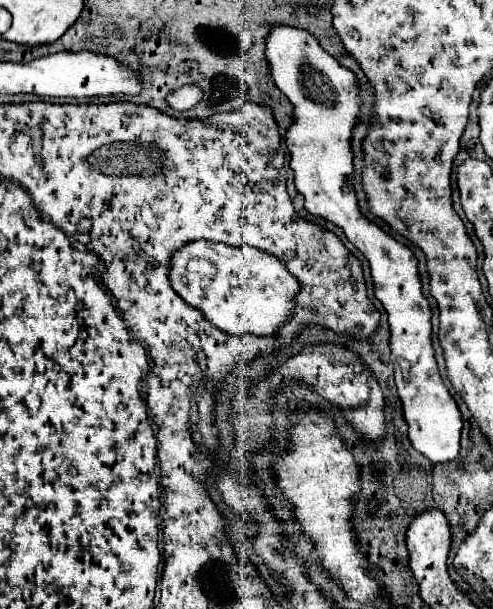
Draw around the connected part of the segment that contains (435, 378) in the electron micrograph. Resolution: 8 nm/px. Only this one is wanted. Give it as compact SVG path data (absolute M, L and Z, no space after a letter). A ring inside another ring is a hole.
M276 25L272 27L268 39L266 39L266 59L270 63L272 69L272 77L276 87L290 99L290 103L294 105L294 123L286 133L286 145L290 149L292 161L290 167L294 171L294 181L296 181L296 189L304 195L304 207L308 213L324 217L326 221L334 223L336 227L340 227L344 231L344 235L348 237L350 243L354 243L364 257L370 263L370 271L372 271L372 283L374 283L374 295L376 299L384 305L386 313L388 313L388 323L390 323L390 349L392 349L392 359L396 363L394 367L394 377L396 377L396 387L398 387L398 395L402 401L402 409L404 409L404 419L408 421L408 439L412 443L412 447L426 455L432 463L446 463L458 457L460 453L460 431L462 431L462 415L458 409L458 403L454 401L454 397L448 393L436 361L434 361L434 349L432 349L432 325L430 325L430 307L426 297L422 295L422 285L420 285L420 277L418 277L418 261L414 257L414 253L398 243L392 235L384 233L376 223L372 223L370 219L366 219L360 213L358 207L358 199L354 189L348 185L348 179L354 175L354 153L352 153L352 129L358 125L358 113L362 107L360 95L360 83L358 77L342 67L330 53L326 53L318 39L306 31L306 29L296 29L296 27L286 27L286 25ZM398 359L406 359L410 363L410 377L404 379L400 367L398 367Z

